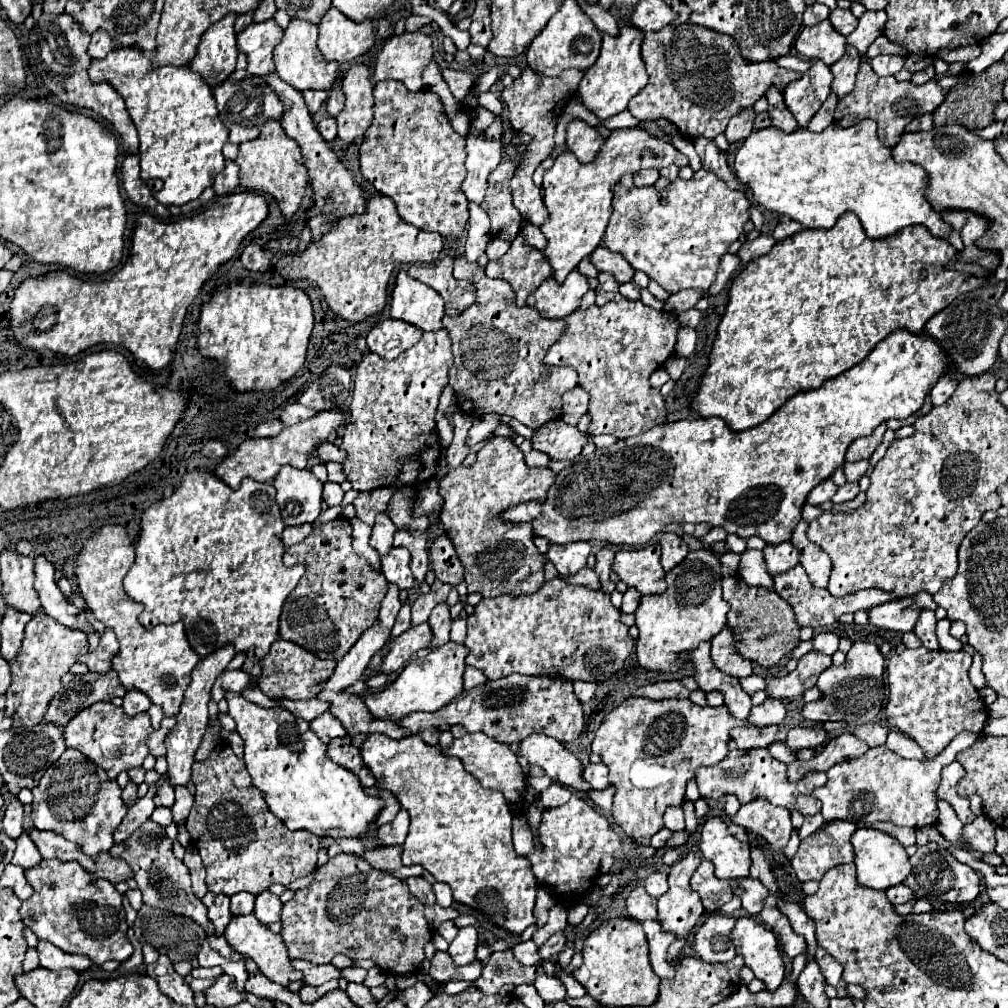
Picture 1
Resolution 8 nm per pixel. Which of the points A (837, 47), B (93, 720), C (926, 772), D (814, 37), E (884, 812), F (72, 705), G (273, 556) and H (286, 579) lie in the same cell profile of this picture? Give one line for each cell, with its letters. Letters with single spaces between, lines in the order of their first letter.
A D
B
C E
F
G H

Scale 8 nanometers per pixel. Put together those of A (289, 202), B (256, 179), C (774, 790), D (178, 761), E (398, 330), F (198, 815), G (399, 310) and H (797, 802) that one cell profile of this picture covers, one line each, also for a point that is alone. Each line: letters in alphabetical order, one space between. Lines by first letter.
A B
C H
D
E
F
G

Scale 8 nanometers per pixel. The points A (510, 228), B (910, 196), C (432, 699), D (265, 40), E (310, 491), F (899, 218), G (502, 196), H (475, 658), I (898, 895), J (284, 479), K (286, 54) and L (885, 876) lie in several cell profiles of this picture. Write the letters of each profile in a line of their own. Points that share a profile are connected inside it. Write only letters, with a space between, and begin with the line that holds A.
A G
B F
C
D
E J
H
I
K
L

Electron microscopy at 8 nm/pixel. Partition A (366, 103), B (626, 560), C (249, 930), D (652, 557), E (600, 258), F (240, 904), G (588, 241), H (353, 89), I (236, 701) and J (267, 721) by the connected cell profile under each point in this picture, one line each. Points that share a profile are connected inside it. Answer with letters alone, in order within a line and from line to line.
A H
B D
C
E
F
G
I J

